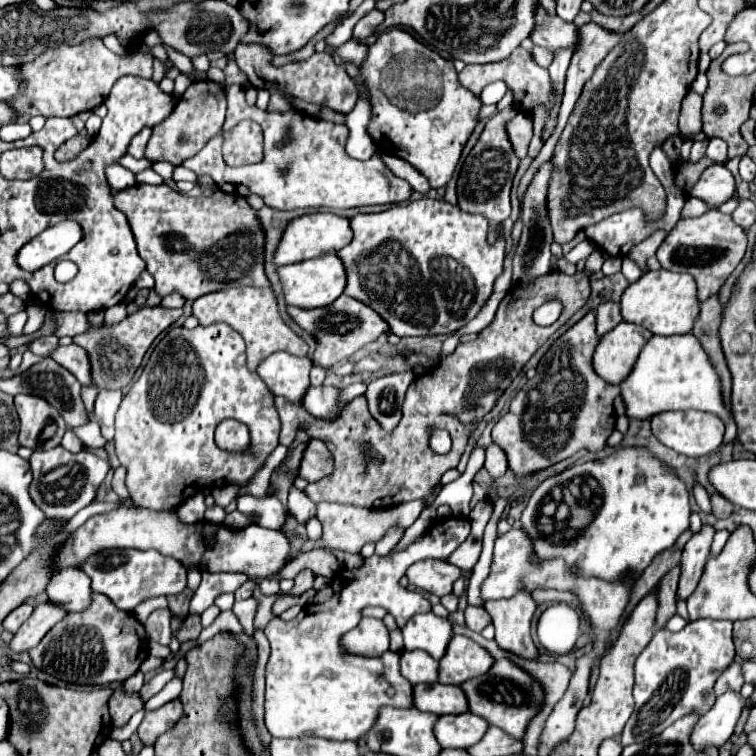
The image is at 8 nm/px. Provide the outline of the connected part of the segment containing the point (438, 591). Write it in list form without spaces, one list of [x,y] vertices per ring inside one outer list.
[[[426,559],[426,561],[414,563],[406,571],[406,575],[408,575],[410,583],[416,585],[418,589],[444,597],[444,595],[452,593],[452,585],[460,577],[460,569],[448,561]]]

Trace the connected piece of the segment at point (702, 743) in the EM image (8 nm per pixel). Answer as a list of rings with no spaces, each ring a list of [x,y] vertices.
[[[728,689],[724,695],[716,697],[714,707],[700,717],[692,731],[692,745],[696,749],[704,749],[710,745],[724,745],[730,735],[734,733],[734,727],[740,719],[744,707],[744,699],[738,691]]]

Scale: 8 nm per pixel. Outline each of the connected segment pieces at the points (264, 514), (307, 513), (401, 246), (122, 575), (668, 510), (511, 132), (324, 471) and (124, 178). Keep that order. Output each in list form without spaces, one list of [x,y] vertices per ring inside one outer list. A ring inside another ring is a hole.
[[[244,495],[238,499],[238,511],[252,515],[252,523],[254,525],[262,525],[268,527],[272,531],[284,531],[286,525],[286,515],[284,515],[284,507],[276,497],[264,497],[264,499],[256,499],[252,495]]]
[[[294,485],[290,487],[288,509],[290,509],[290,513],[294,515],[294,519],[300,521],[300,523],[306,523],[306,519],[316,513],[316,505],[312,503],[312,499],[306,497],[306,493],[300,491],[300,489],[296,489]]]
[[[422,197],[380,213],[358,213],[350,219],[350,229],[354,233],[352,241],[336,253],[346,269],[344,293],[374,309],[398,337],[448,335],[458,331],[478,315],[492,293],[496,277],[502,273],[504,239],[500,237],[496,245],[488,245],[488,221],[480,215],[468,215],[458,205],[442,199]]]
[[[104,549],[88,557],[80,569],[92,579],[92,591],[110,597],[110,601],[122,611],[134,611],[134,607],[150,597],[174,595],[186,587],[186,567],[158,551],[138,549]]]
[[[624,447],[624,449],[618,449],[616,453],[612,453],[612,455],[604,457],[604,459],[596,459],[596,461],[588,461],[588,463],[582,463],[582,465],[568,467],[564,473],[546,479],[534,491],[532,499],[528,501],[526,509],[522,511],[520,521],[522,521],[522,527],[528,531],[528,535],[532,535],[534,547],[536,547],[536,553],[538,553],[540,559],[564,559],[568,565],[580,565],[584,569],[584,573],[588,573],[588,575],[594,575],[594,577],[600,577],[600,579],[606,579],[606,581],[620,581],[622,573],[626,573],[626,571],[632,571],[632,573],[640,575],[658,553],[662,553],[666,547],[674,545],[674,541],[680,537],[680,533],[690,527],[690,513],[692,511],[690,511],[690,503],[688,503],[688,489],[686,489],[684,481],[676,475],[676,471],[670,465],[666,465],[664,461],[660,461],[656,455],[652,455],[644,447]],[[550,501],[556,501],[556,511],[554,511],[554,515],[544,515],[542,509]]]
[[[518,113],[514,119],[510,119],[506,123],[506,133],[508,133],[508,139],[512,143],[512,149],[514,153],[522,159],[526,157],[526,151],[528,151],[528,143],[532,139],[532,119],[530,115],[526,113]]]
[[[312,439],[302,457],[300,477],[308,479],[312,483],[312,481],[332,475],[332,471],[334,471],[334,457],[332,457],[330,449],[324,445],[324,441]]]
[[[112,163],[104,169],[106,173],[106,181],[110,183],[110,187],[116,187],[116,189],[126,189],[126,187],[132,187],[136,181],[134,181],[134,173],[120,167],[118,163]]]

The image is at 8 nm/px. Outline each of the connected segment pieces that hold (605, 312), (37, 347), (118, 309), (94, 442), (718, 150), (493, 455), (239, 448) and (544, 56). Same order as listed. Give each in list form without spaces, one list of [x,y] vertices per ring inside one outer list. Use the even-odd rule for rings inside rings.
[[[602,303],[602,307],[596,309],[596,333],[598,336],[604,335],[604,331],[616,327],[620,323],[620,305],[618,303]]]
[[[48,335],[48,337],[38,337],[34,341],[28,343],[28,349],[34,353],[34,355],[40,355],[40,357],[48,357],[48,353],[58,345],[58,337],[54,335]]]
[[[118,303],[116,307],[110,307],[110,309],[106,311],[106,319],[104,319],[104,323],[114,325],[114,323],[122,321],[126,315],[128,315],[128,313],[126,313],[126,305],[124,305],[124,303]]]
[[[88,421],[88,425],[80,425],[80,427],[74,427],[72,429],[86,447],[92,447],[92,449],[98,449],[98,447],[104,447],[106,441],[100,437],[100,427],[94,423],[94,421]]]
[[[710,139],[710,143],[708,143],[708,151],[706,151],[706,155],[710,157],[710,159],[714,159],[716,163],[726,163],[726,143],[724,141],[720,141],[720,139]]]
[[[492,443],[488,449],[486,449],[486,463],[484,467],[488,469],[488,473],[496,479],[496,477],[502,477],[506,471],[508,471],[508,459],[506,459],[506,453],[502,451],[500,445]]]
[[[226,419],[216,427],[216,445],[230,453],[246,453],[250,449],[248,427],[236,419]]]
[[[535,45],[533,48],[534,61],[543,68],[548,68],[553,61],[553,54],[547,49]]]

